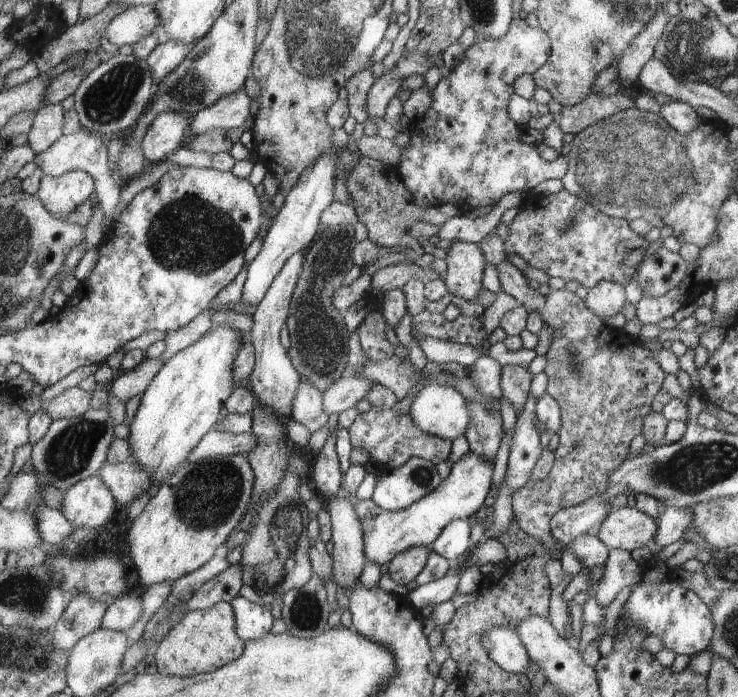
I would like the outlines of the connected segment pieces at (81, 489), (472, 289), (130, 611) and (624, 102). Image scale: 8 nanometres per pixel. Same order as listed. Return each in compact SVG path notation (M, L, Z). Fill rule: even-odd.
M98 474L74 484L63 496L61 512L75 528L98 529L116 512L115 496Z
M454 241L450 249L445 251L447 272L442 280L448 292L454 297L476 302L476 296L483 288L481 279L487 264L482 246Z
M126 594L117 597L103 615L101 627L126 632L141 616L142 605L140 598L132 598Z
M617 93L611 96L601 96L590 94L585 100L582 100L579 104L572 107L563 107L560 114L554 114L555 123L563 133L572 133L574 135L579 134L582 130L588 128L596 122L612 117L615 113L624 111L625 109L632 109L634 103L632 98L622 93Z

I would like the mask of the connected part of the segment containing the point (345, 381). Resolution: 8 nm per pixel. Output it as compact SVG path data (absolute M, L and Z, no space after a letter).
M343 375L323 394L323 410L328 414L340 415L345 410L356 407L358 401L367 398L374 382L363 377Z

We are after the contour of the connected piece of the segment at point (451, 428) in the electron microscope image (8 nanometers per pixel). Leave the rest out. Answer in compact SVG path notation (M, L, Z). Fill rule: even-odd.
M428 384L416 394L410 416L423 432L454 441L472 424L468 401L458 390Z

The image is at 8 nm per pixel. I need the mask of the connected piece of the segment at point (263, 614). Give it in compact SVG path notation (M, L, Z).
M241 596L235 597L229 604L236 613L239 637L245 642L263 638L270 633L275 619L268 606L259 606Z

